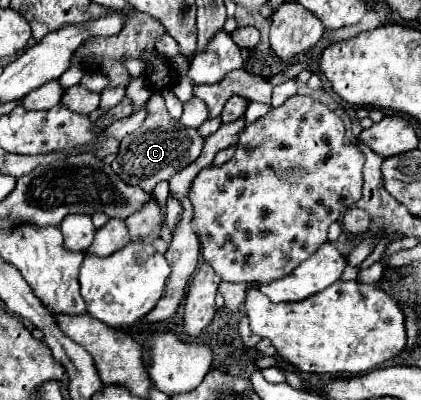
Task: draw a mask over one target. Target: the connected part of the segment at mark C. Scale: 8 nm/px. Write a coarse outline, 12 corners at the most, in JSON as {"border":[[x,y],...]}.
{"border":[[152,94],[112,170],[152,192],[192,164],[204,140]]}

